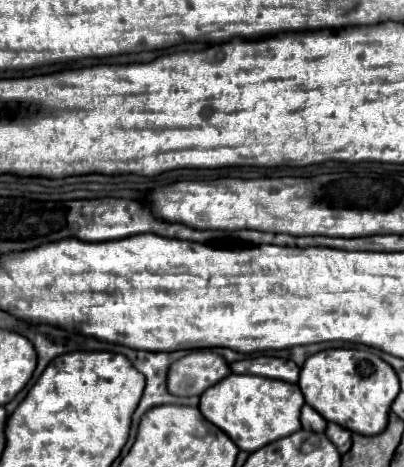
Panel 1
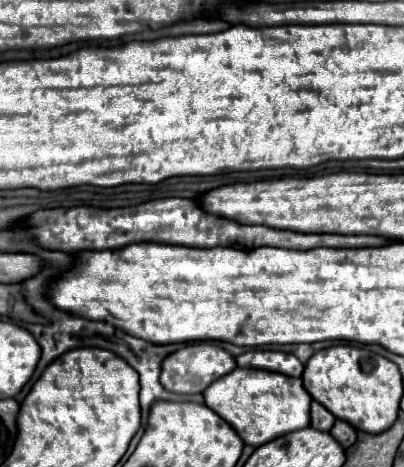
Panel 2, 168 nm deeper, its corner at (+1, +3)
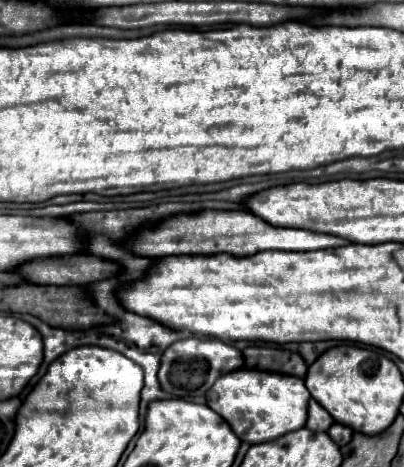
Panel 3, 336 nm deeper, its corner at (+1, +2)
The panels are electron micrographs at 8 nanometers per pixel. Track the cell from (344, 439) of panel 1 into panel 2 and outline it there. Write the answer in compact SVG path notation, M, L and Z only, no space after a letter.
M335 421L335 425L333 425L333 429L329 431L339 443L341 443L341 447L351 447L355 441L357 441L357 433L355 433L355 429L347 423L347 421Z

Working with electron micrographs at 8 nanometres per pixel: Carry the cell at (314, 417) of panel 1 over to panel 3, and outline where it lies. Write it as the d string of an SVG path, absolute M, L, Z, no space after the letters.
M309 400L309 418L307 418L307 428L315 432L327 432L329 426L333 424L331 414L319 406L315 400Z

